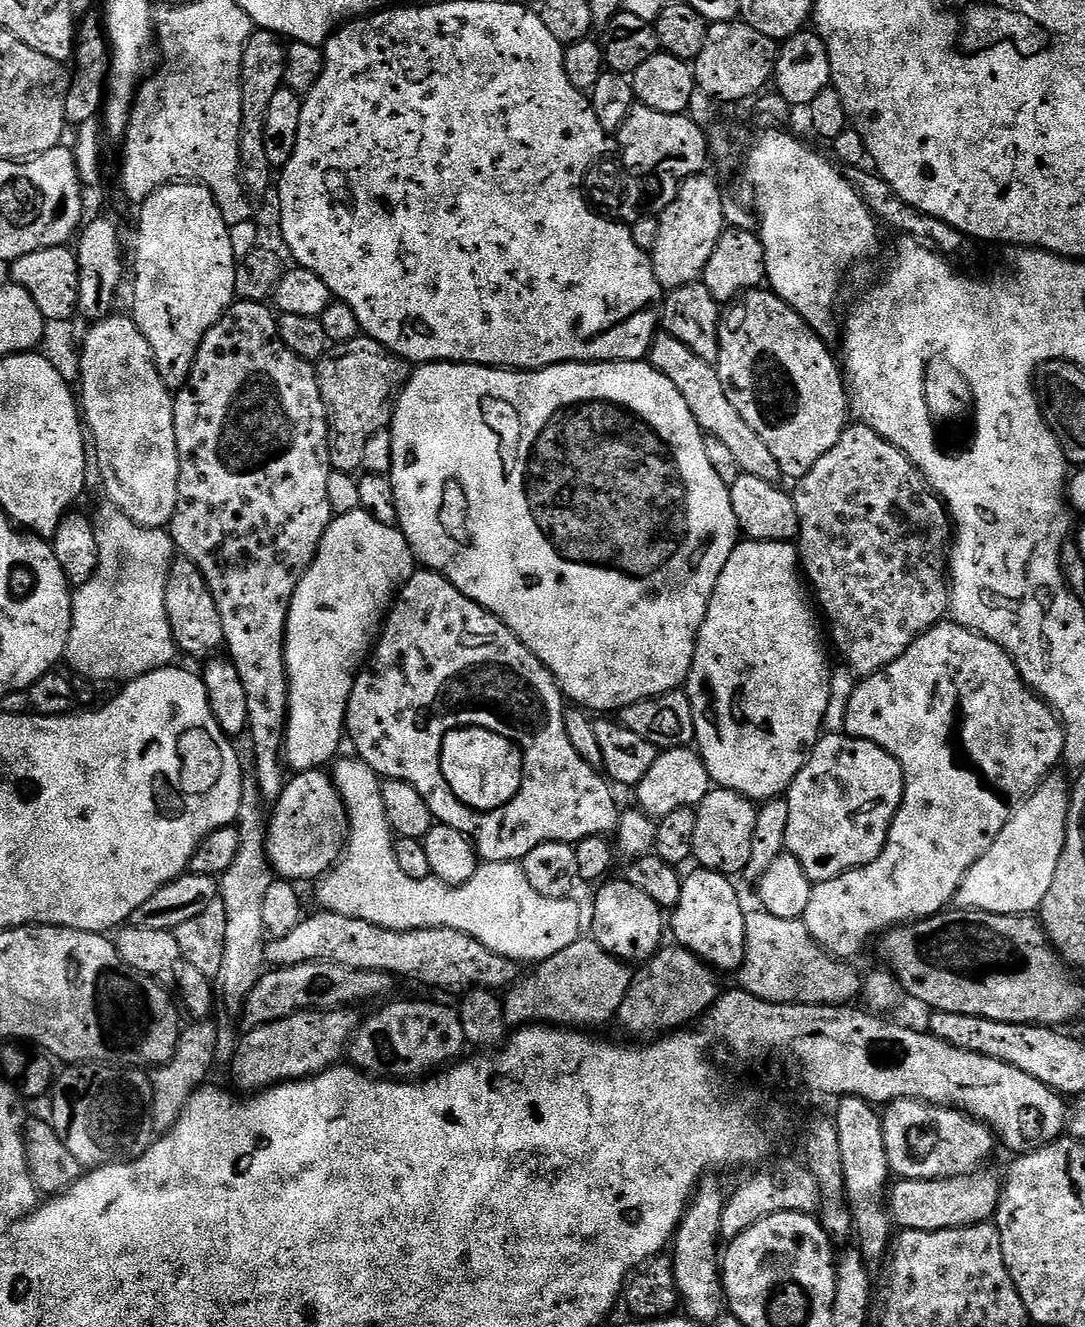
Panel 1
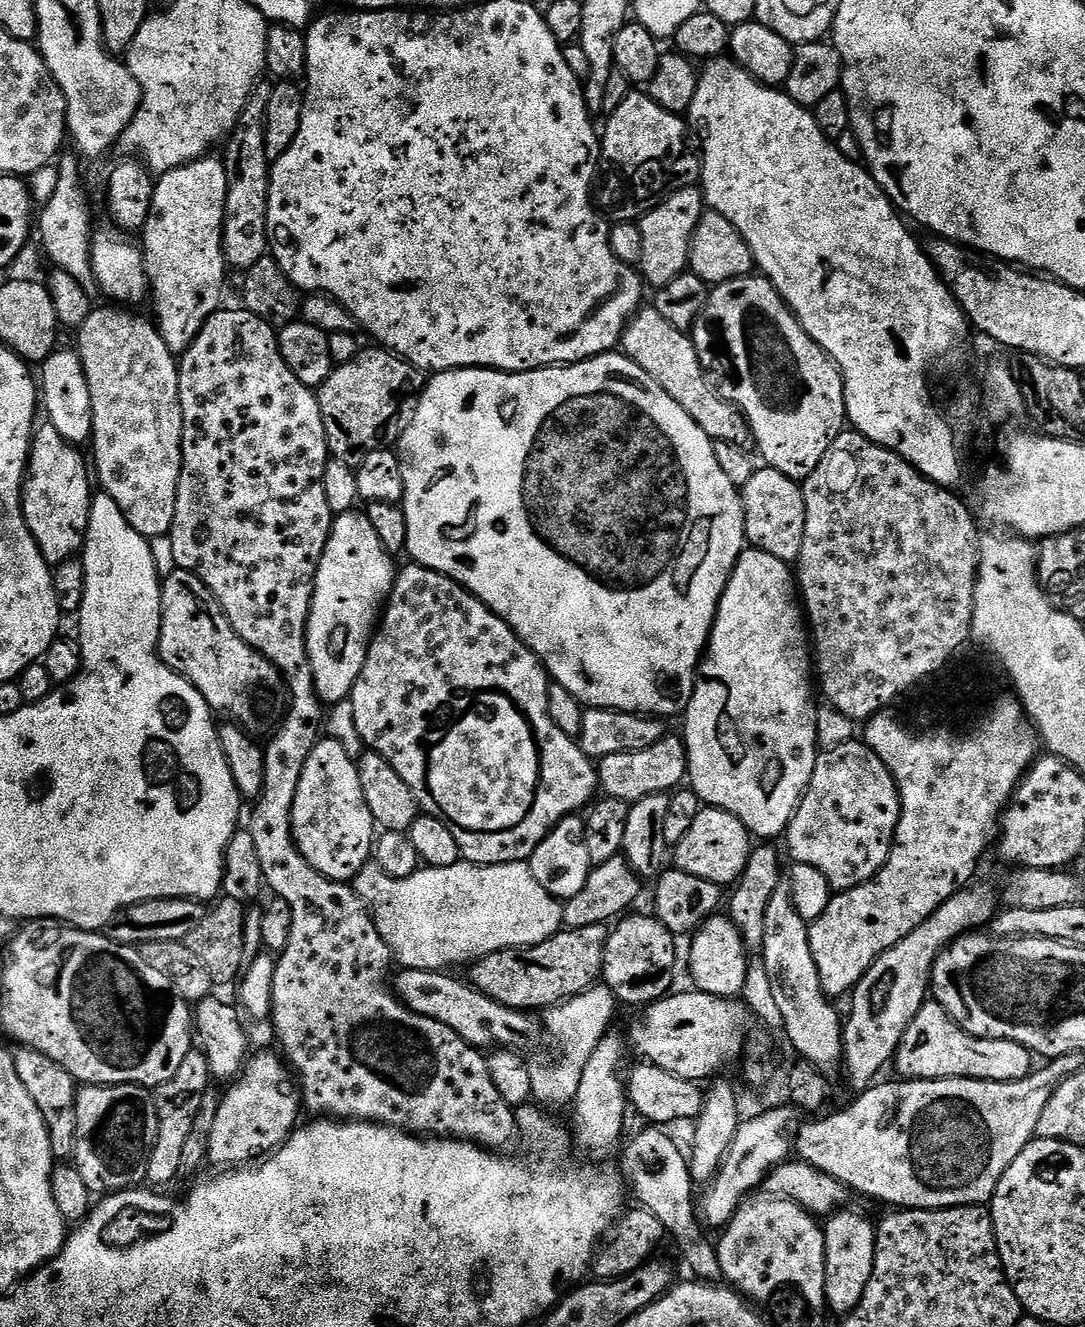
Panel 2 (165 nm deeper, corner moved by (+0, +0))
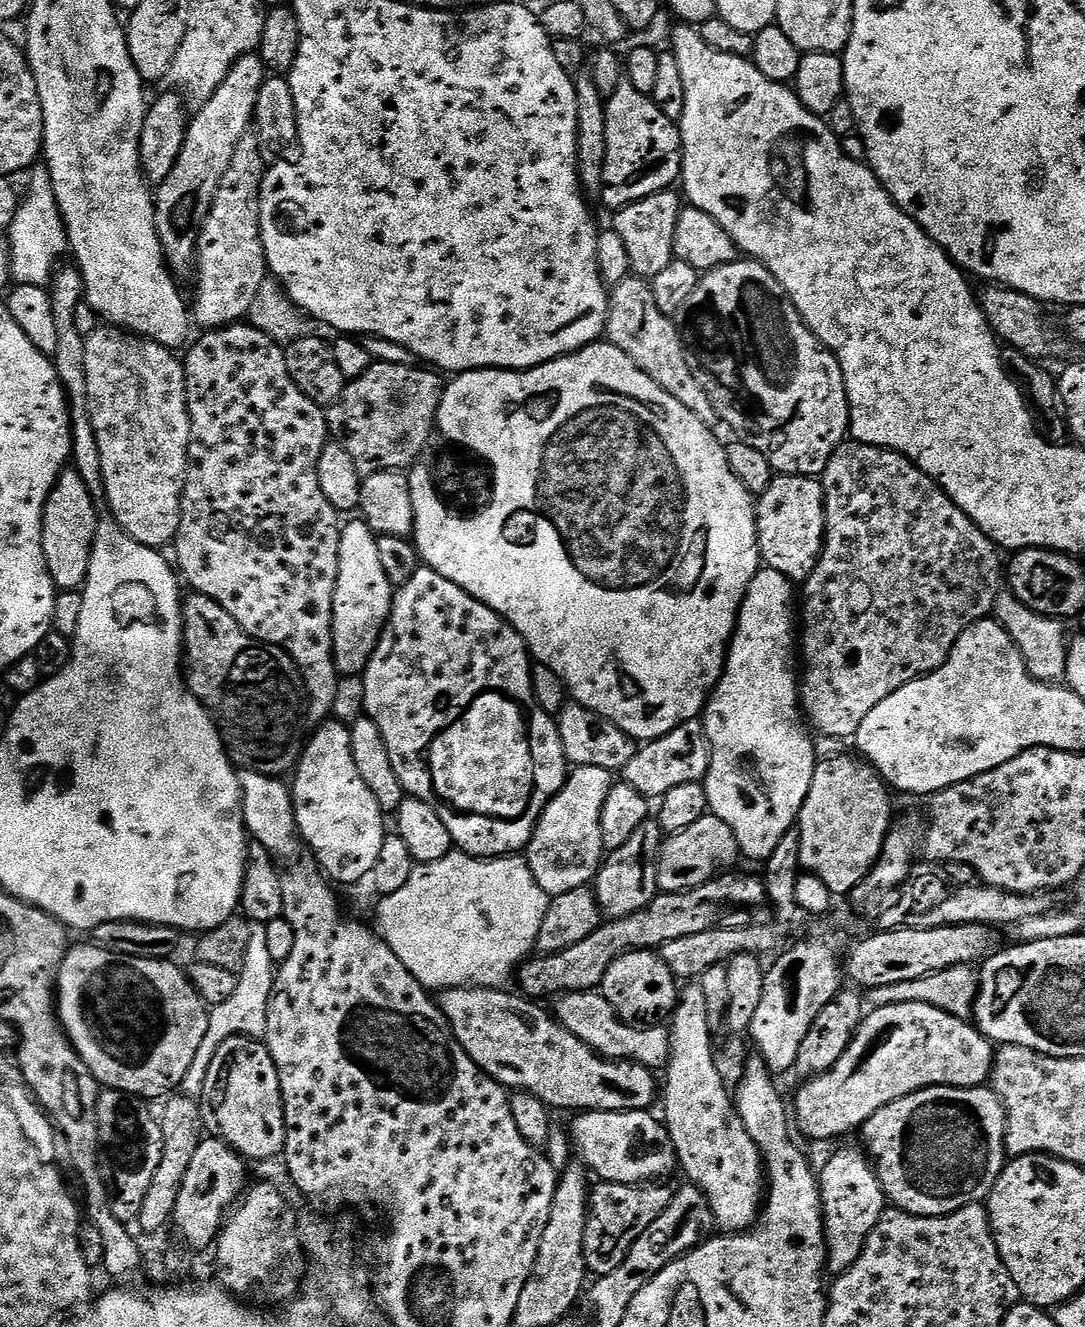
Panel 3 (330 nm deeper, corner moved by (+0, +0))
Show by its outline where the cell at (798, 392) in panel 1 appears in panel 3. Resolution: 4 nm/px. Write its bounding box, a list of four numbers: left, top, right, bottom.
[674,258,850,478]

